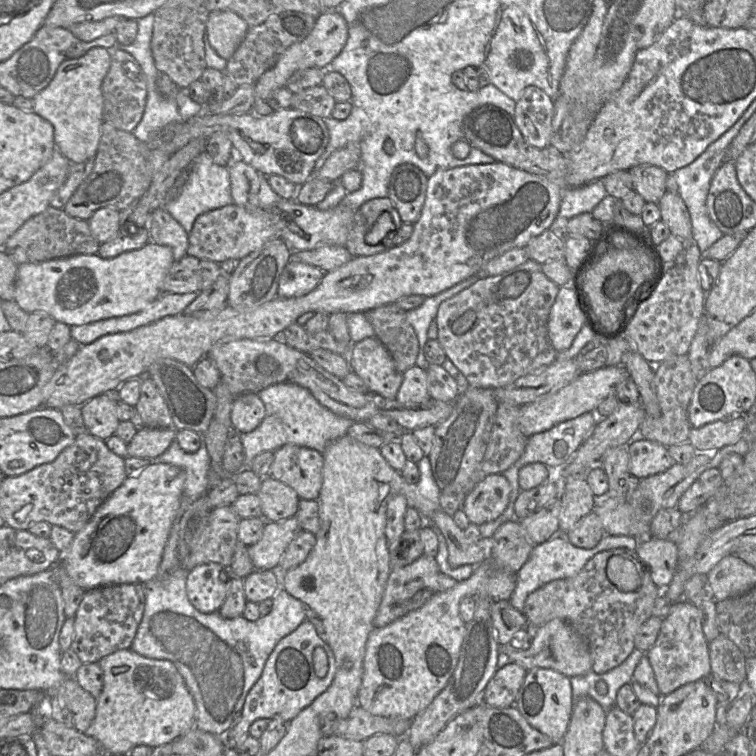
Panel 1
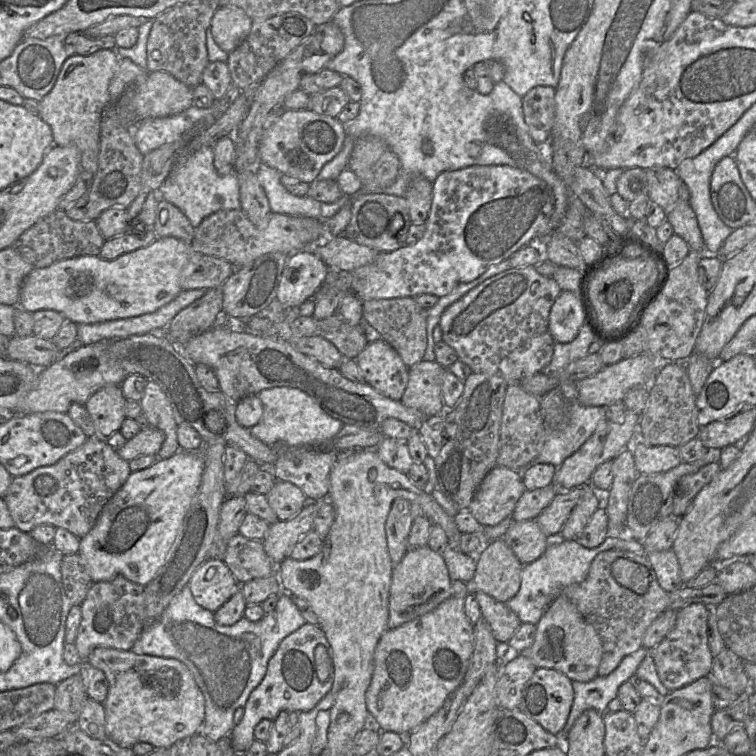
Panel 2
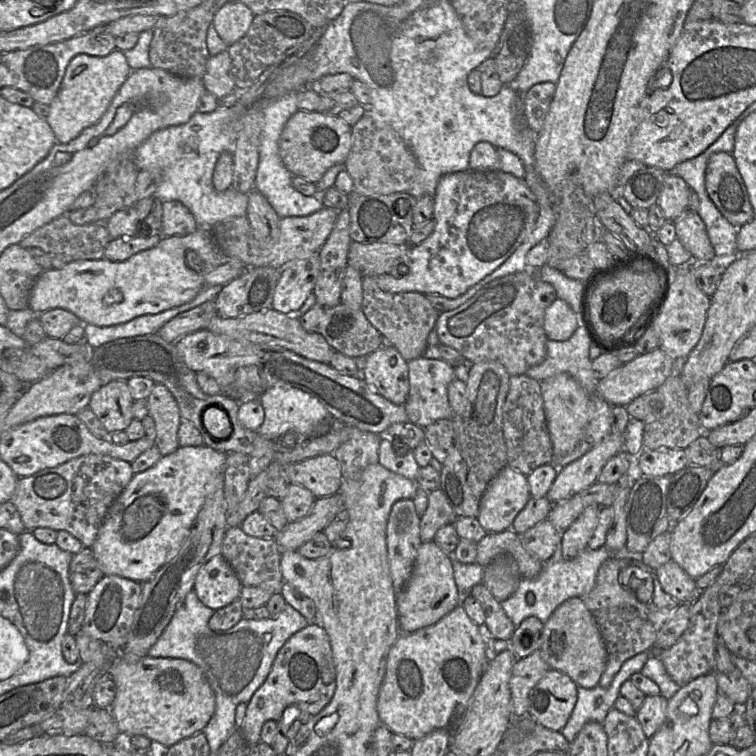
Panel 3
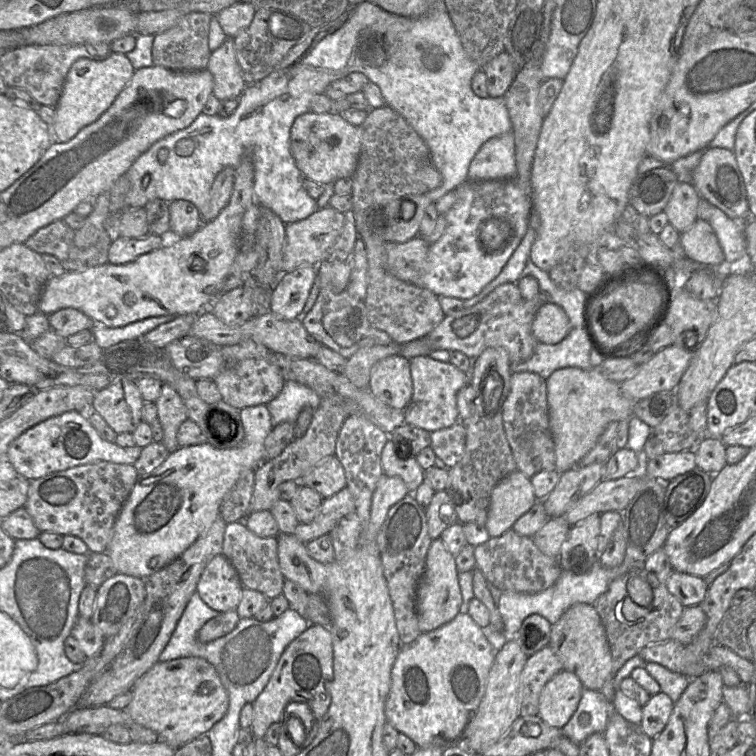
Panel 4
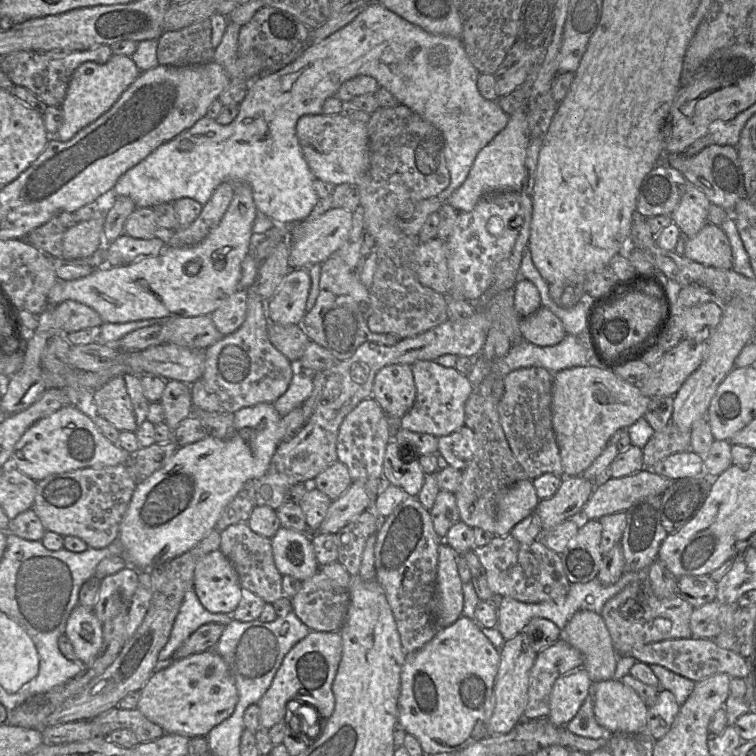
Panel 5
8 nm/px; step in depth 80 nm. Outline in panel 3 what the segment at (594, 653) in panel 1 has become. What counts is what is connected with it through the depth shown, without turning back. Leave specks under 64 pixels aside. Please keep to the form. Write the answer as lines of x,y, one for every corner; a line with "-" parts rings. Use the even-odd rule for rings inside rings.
608,558
599,567
594,588
586,595
580,597
587,609
591,612
599,627
607,651
607,663
601,675
599,685
608,688
623,663
629,658
645,651
650,651
655,644
657,633
669,618
670,613
679,606
679,602
666,593
656,575
655,569
643,562
631,559
-
627,566
637,566
649,573
653,581
653,596
648,603
640,602
627,585
619,582
620,571
-
628,608
635,617
626,620
622,616
622,610

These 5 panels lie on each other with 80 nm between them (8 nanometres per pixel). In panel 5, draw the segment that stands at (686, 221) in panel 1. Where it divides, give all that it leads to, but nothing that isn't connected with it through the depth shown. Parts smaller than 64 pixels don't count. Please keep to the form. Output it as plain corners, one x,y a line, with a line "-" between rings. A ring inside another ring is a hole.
706,223
693,237
687,237
684,256
720,269
733,268
733,255
728,237
717,225

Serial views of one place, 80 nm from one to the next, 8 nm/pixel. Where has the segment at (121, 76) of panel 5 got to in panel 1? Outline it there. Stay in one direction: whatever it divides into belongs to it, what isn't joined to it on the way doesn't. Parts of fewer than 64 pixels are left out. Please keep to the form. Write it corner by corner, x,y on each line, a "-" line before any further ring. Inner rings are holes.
94,47
83,56
63,61
49,85
33,97
34,112
54,127
58,150
70,163
95,158
103,120
102,82
111,64
106,48

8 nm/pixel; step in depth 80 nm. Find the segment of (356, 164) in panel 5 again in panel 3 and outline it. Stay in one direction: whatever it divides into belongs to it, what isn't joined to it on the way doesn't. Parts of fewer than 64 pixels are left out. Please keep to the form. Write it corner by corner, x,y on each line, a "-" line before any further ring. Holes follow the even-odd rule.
298,110
286,122
279,140
280,157
293,176
317,183
336,164
345,164
352,146
352,128
338,115

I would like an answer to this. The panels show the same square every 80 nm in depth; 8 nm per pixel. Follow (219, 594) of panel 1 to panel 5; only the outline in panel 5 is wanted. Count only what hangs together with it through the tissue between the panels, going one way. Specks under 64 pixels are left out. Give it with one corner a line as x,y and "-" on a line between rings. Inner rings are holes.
220,549
197,562
193,588
202,605
212,613
232,615
242,596
238,573

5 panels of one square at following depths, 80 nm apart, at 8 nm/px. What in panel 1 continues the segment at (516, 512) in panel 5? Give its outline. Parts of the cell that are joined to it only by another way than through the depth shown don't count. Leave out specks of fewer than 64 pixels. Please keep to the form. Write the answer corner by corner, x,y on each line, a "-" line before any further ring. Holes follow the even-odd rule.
491,474
481,480
467,495
462,508
471,523
480,526
497,519
506,509
510,498
511,487
502,474

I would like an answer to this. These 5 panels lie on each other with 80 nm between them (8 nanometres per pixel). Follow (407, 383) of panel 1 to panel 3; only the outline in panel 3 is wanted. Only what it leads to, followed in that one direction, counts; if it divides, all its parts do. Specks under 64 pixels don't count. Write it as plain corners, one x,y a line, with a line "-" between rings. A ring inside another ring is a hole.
423,356
408,363
409,393
404,404
408,422
425,428
439,419
451,419
453,411
448,401
448,385
456,379
454,368
442,359

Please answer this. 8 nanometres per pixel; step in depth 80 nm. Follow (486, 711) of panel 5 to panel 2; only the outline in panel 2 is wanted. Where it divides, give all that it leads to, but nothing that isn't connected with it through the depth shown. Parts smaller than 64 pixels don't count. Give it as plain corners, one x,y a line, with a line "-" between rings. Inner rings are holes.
465,597
444,600
430,612
397,628
388,629
380,638
374,652
374,671
365,699
370,717
381,731
400,734
408,747
409,734
437,712
465,676
474,649
473,624
464,610

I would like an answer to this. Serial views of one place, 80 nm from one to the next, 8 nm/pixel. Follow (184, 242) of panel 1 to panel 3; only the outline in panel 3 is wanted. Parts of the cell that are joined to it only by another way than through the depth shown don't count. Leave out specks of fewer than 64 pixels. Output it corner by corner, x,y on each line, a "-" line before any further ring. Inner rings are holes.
179,201
163,202
162,237
186,236
199,228
191,211

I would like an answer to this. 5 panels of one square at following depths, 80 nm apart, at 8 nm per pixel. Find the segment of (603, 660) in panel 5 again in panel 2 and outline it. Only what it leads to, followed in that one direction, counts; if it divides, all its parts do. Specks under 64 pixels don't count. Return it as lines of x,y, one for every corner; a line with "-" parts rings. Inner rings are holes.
560,595
535,626
532,646
518,655
530,659
537,669
556,670
571,681
589,682
597,677
603,653
601,639
594,627
583,618
567,597

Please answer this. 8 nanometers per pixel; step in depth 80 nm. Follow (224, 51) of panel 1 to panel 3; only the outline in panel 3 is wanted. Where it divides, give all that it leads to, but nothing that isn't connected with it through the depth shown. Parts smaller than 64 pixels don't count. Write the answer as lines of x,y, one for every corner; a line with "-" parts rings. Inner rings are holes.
229,1
216,12
212,24
219,37
230,46
245,36
254,16
245,4

